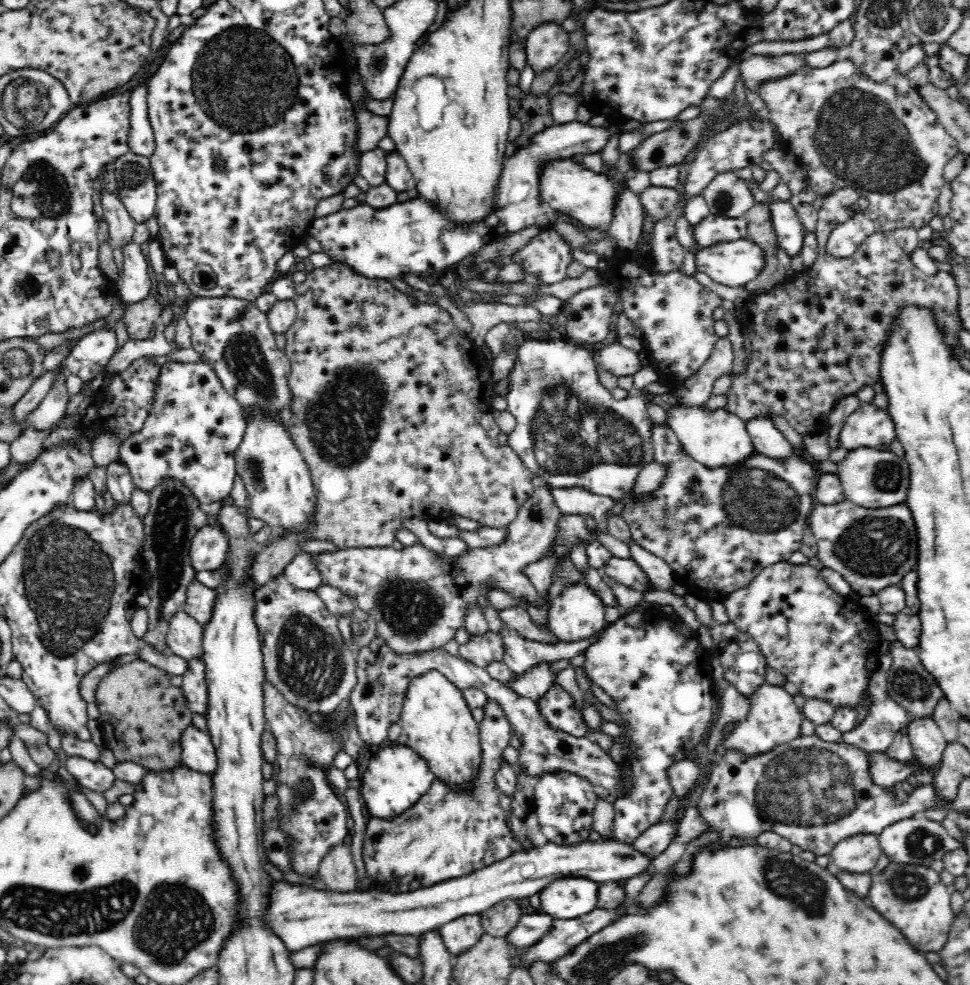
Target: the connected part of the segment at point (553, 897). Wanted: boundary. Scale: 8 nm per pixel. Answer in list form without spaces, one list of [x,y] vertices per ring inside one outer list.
[[[564,877],[546,884],[538,898],[544,913],[552,918],[574,919],[595,909],[599,885],[582,877]]]

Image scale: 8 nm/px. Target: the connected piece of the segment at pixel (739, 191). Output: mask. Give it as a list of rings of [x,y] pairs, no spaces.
[[[734,171],[717,174],[701,194],[713,216],[740,218],[755,206],[744,179],[736,176]]]

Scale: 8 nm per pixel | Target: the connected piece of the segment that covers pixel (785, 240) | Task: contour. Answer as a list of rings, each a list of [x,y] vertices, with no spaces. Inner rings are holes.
[[[776,200],[766,202],[769,208],[772,226],[777,236],[777,242],[790,257],[800,254],[800,246],[804,240],[805,228],[800,222],[796,206],[789,201]]]

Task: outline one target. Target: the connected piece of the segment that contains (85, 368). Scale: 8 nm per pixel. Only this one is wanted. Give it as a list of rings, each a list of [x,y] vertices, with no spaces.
[[[92,331],[73,346],[63,365],[67,373],[80,377],[84,382],[91,381],[104,373],[105,366],[116,352],[114,331]]]

